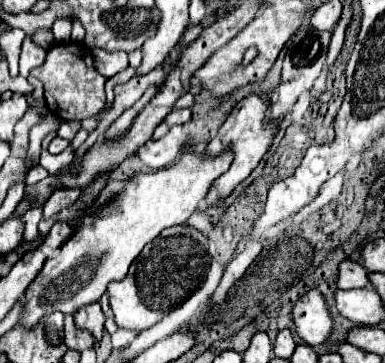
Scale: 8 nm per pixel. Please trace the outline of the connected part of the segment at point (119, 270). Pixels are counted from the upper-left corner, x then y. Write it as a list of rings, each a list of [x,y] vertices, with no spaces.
[[[186,152],[172,168],[154,174],[134,174],[114,202],[94,216],[86,216],[78,234],[60,246],[60,254],[44,262],[42,270],[26,290],[18,324],[32,330],[32,326],[42,324],[44,318],[54,312],[74,316],[82,306],[98,302],[110,282],[118,282],[128,274],[132,260],[148,242],[152,242],[164,228],[184,224],[190,218],[196,206],[204,200],[210,184],[228,170],[230,160],[230,154],[210,160],[200,152]]]

